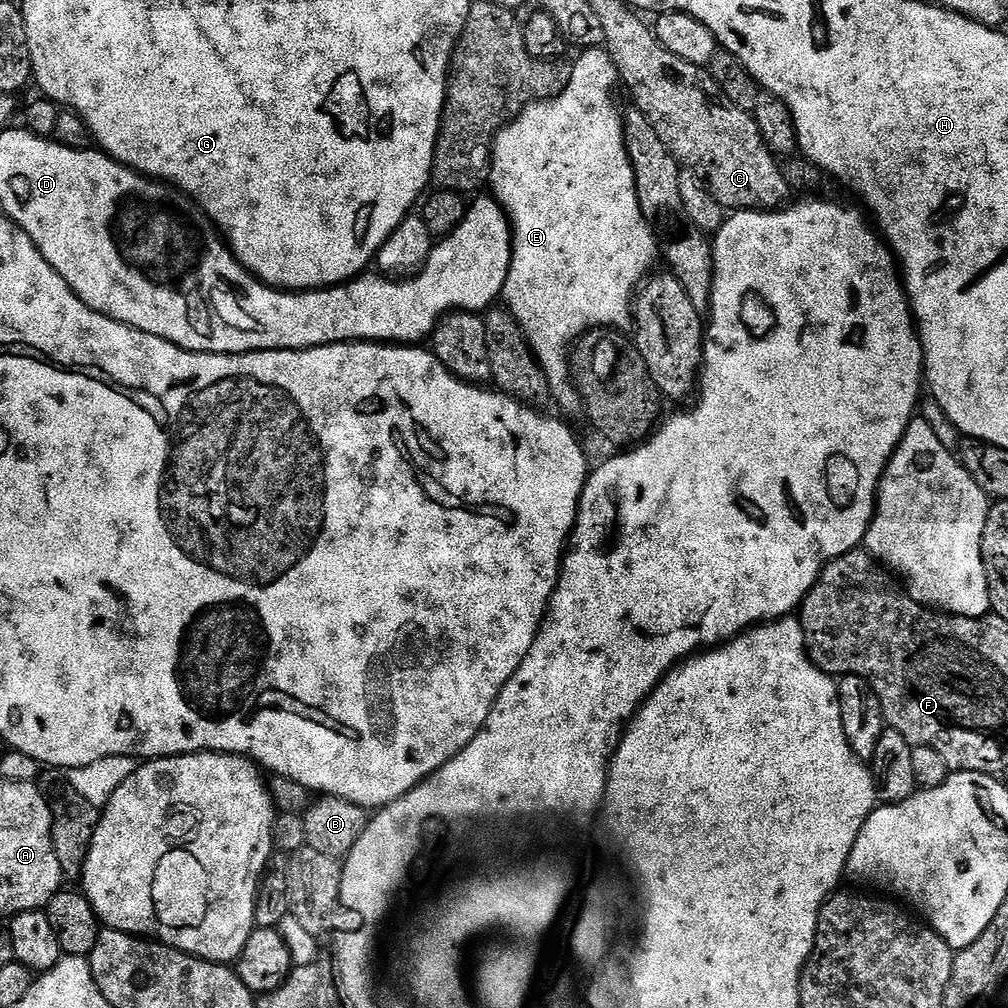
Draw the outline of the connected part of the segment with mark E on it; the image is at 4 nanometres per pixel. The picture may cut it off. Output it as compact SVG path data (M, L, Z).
M603 47L585 48L579 55L580 57L572 64L570 86L566 86L562 94L558 94L553 100L535 100L532 104L528 104L498 133L492 141L492 163L490 165L491 195L502 205L508 213L508 219L512 222L512 261L510 270L506 274L502 300L512 317L518 322L520 329L524 331L524 337L527 338L528 345L536 356L536 361L540 363L546 374L555 403L557 405L560 403L564 408L572 408L575 404L577 407L581 403L580 393L576 390L570 367L570 353L574 342L579 340L585 332L591 332L593 328L627 329L627 324L629 327L634 316L634 297L642 281L653 271L652 263L655 262L656 256L658 260L656 233L653 232L652 226L645 222L642 210L638 206L634 170L624 141L624 118L621 109L616 109L616 100L612 97L612 87L617 87L618 84L612 55Z

